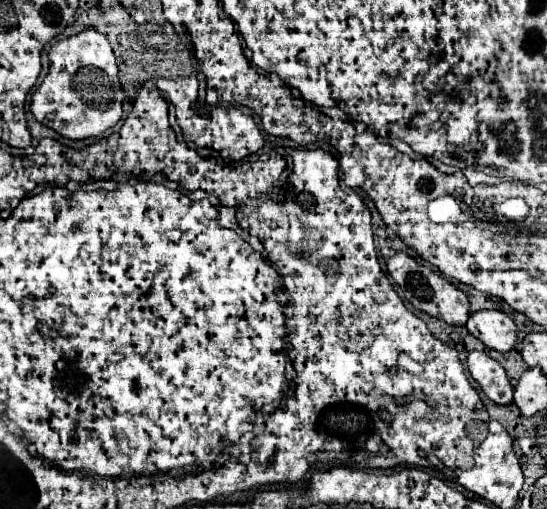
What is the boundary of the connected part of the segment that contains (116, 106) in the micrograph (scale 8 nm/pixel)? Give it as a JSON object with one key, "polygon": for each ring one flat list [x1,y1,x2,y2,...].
{"polygon":[[85,29,51,45,49,73,33,93,31,113,63,137,87,139,101,135,121,119,123,97,117,61,107,37,95,29]]}

